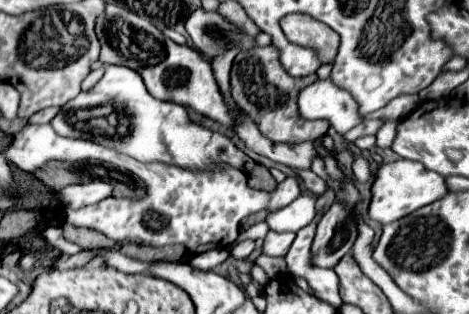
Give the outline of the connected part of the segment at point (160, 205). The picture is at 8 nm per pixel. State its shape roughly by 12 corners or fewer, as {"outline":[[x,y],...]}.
{"outline":[[142,163],[148,197],[109,197],[66,221],[114,241],[230,247],[240,221],[300,195],[242,171]]}

